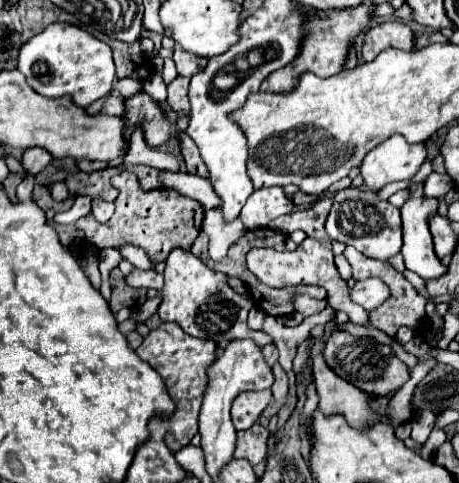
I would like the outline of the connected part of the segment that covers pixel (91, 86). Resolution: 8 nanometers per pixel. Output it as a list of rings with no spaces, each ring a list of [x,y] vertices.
[[[52,23],[24,43],[18,59],[18,71],[26,75],[28,85],[36,93],[52,99],[70,95],[78,107],[88,107],[90,103],[106,97],[116,79],[112,49],[88,31],[66,23]]]

